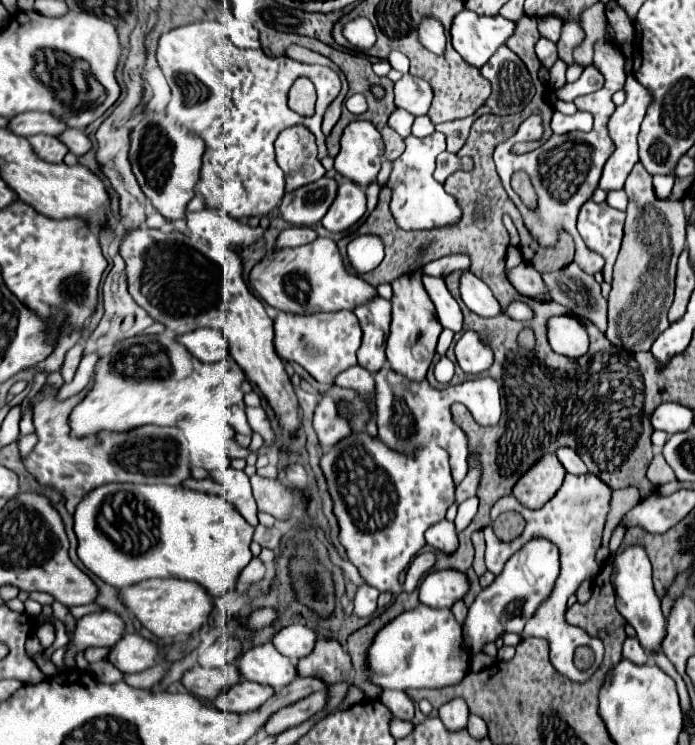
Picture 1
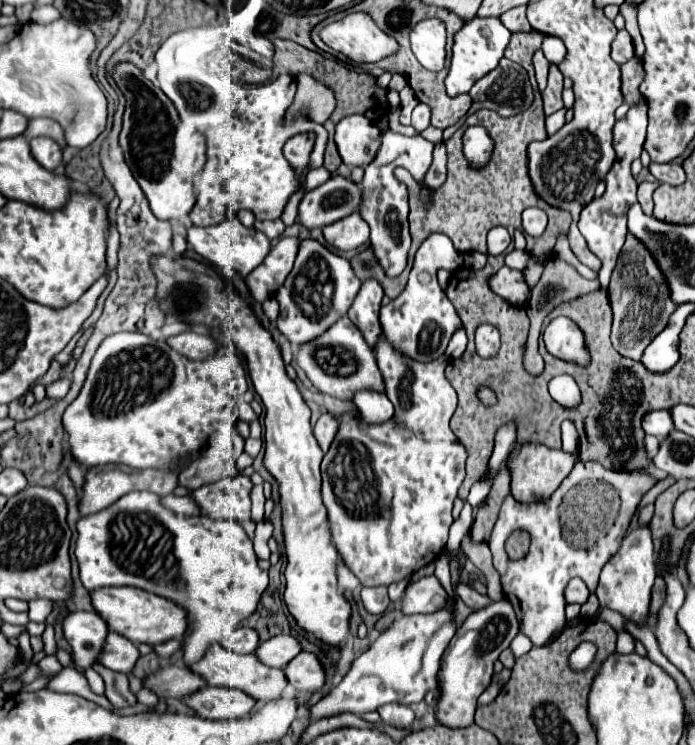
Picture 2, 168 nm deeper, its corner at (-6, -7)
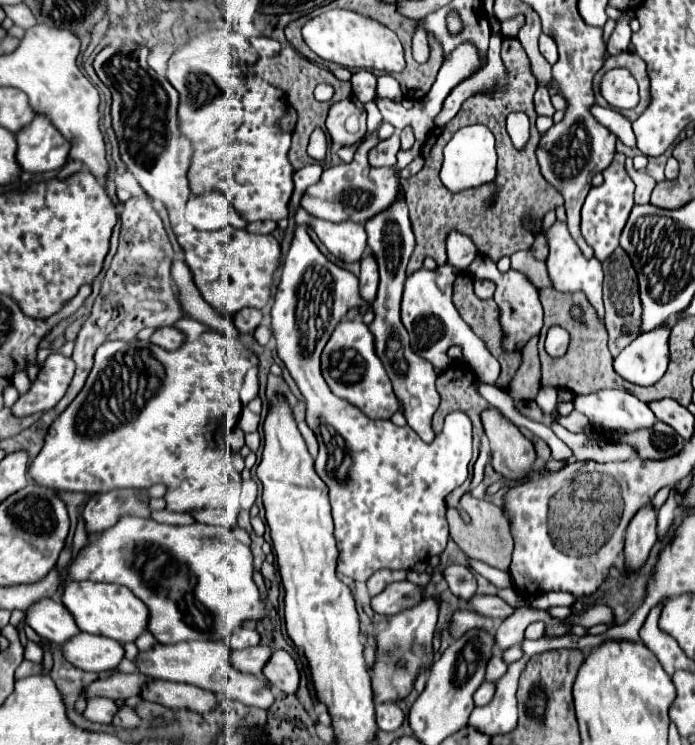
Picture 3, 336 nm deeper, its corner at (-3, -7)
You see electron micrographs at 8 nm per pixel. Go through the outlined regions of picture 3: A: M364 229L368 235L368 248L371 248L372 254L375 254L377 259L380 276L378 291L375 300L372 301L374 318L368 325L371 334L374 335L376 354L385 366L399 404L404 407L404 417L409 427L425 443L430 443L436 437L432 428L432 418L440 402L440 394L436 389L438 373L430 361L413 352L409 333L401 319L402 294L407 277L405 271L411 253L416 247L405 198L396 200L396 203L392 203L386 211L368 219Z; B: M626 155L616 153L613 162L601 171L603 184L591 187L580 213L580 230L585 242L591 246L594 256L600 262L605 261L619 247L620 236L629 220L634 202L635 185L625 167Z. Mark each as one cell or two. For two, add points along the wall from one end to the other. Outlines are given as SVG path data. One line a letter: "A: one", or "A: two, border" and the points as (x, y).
A: one
B: one

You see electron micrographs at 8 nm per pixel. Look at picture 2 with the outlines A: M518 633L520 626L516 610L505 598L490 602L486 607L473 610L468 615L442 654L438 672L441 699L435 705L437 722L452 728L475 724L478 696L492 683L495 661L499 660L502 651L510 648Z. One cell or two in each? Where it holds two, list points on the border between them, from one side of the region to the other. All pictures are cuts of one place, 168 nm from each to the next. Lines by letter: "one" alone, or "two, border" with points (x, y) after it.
A: one

